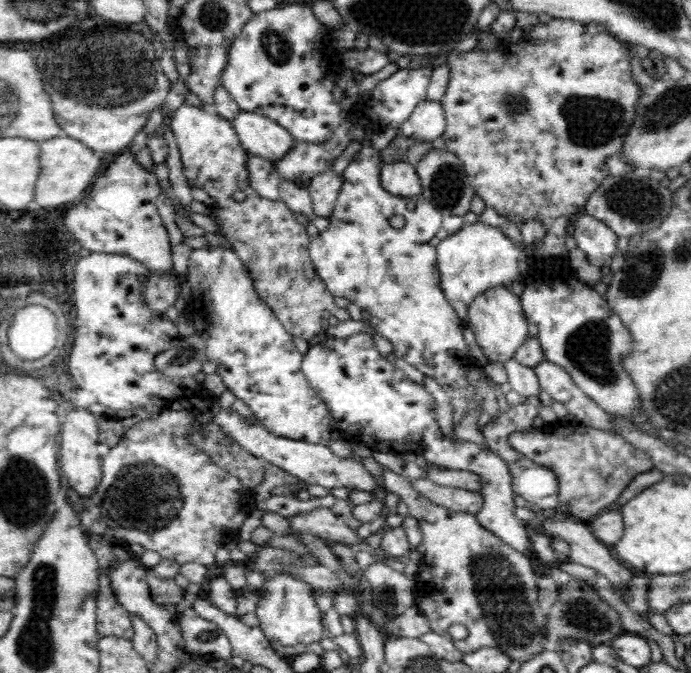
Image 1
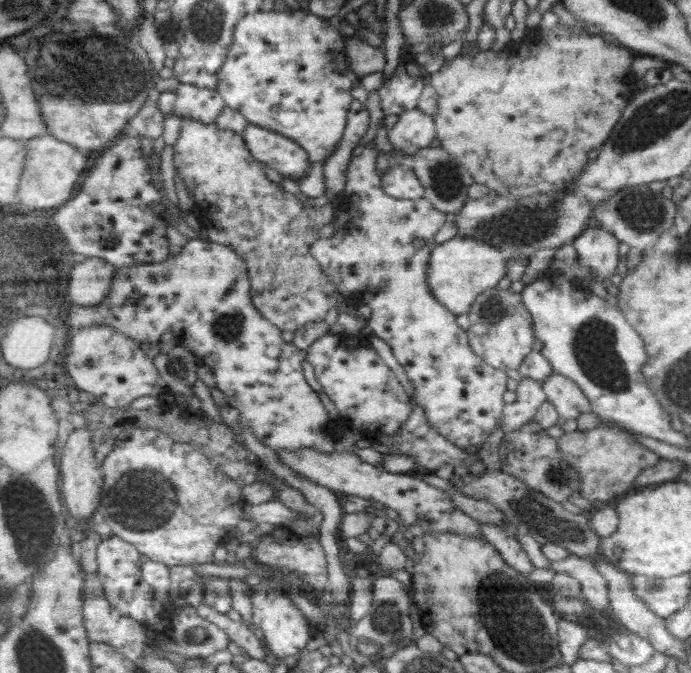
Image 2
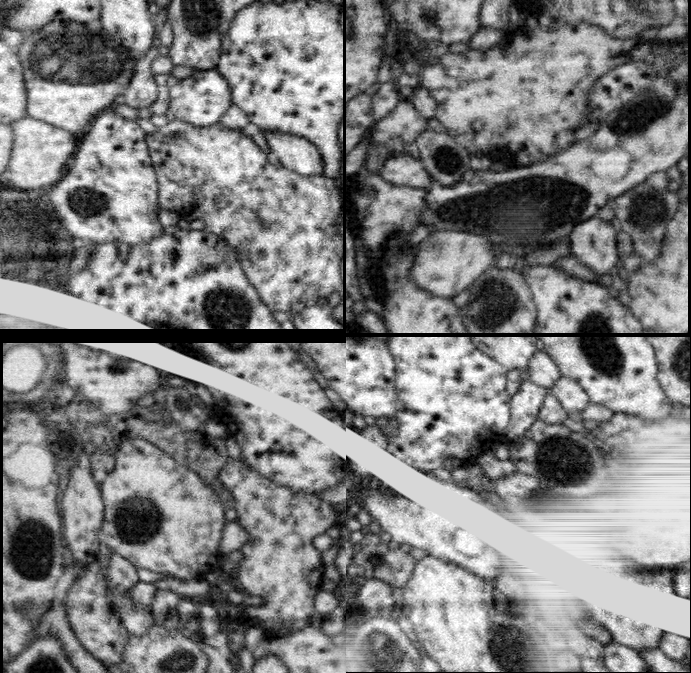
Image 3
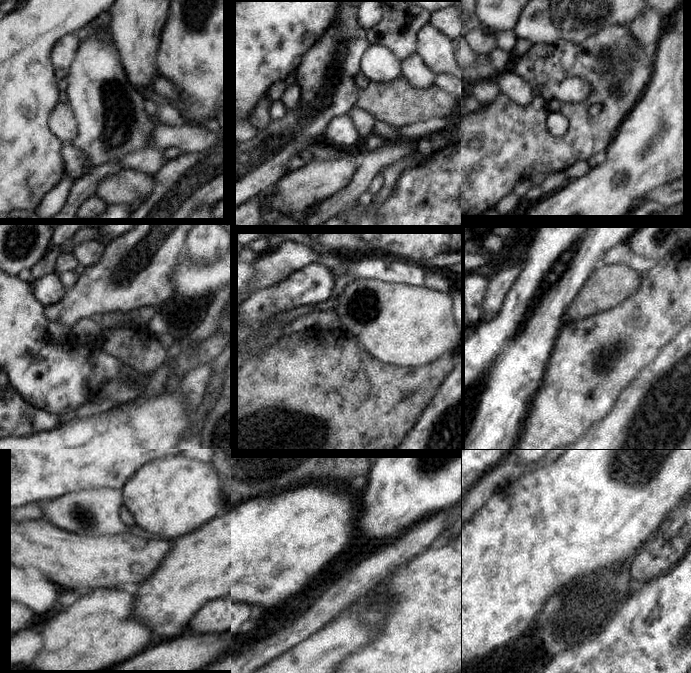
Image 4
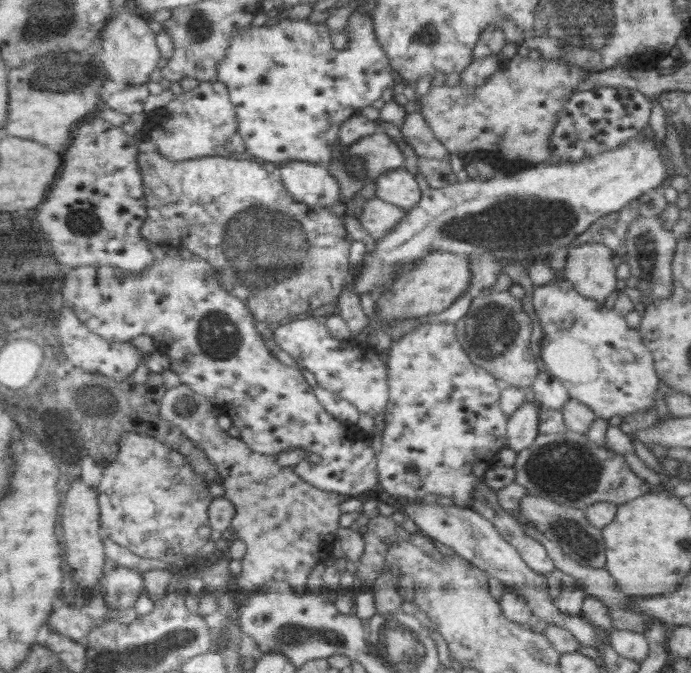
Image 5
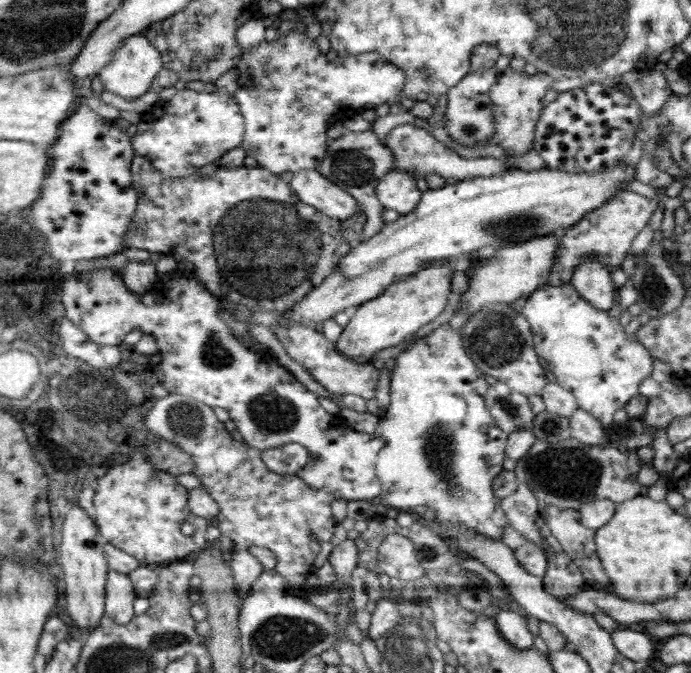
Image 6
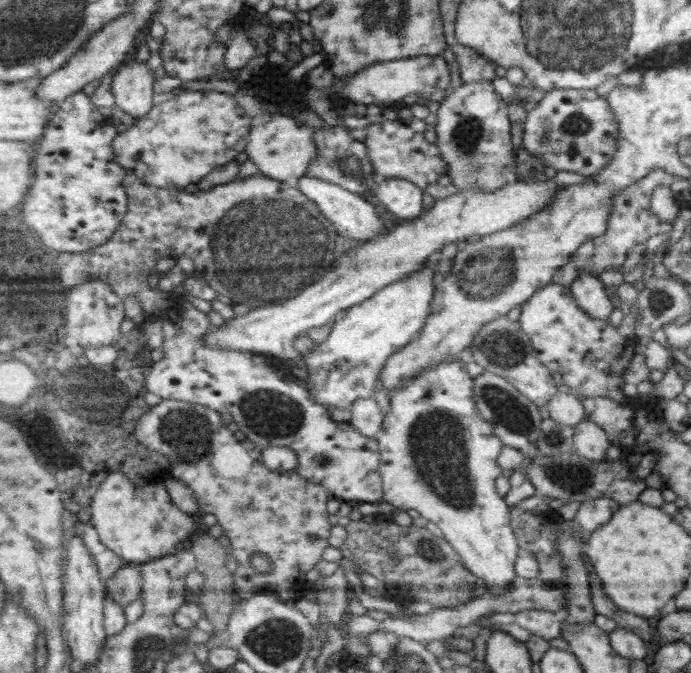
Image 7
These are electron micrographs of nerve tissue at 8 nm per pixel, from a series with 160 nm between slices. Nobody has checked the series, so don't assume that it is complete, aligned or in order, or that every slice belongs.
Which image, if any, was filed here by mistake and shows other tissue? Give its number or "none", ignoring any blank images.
4

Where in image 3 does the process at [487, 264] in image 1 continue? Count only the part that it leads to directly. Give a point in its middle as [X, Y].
[447, 262]

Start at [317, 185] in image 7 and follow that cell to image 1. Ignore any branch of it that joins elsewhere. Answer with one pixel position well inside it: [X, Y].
[261, 136]

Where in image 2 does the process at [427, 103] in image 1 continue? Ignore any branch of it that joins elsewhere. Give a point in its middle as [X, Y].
[416, 129]

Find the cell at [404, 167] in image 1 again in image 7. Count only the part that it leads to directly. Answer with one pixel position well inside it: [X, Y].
[401, 199]

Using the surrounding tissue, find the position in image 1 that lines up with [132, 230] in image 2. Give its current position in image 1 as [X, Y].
[132, 230]

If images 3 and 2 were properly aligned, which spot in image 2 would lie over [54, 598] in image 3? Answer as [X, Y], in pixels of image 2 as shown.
[54, 586]

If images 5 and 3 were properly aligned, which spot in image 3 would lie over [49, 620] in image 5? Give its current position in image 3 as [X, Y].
[49, 631]

